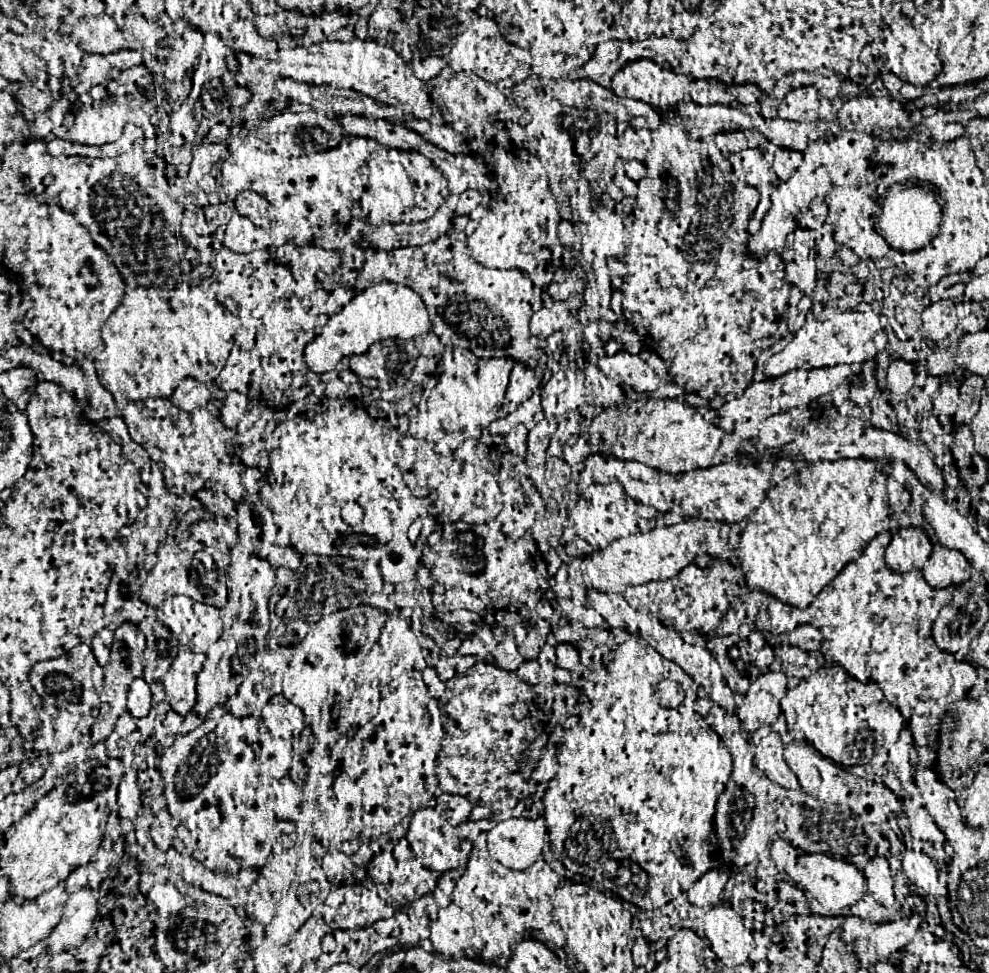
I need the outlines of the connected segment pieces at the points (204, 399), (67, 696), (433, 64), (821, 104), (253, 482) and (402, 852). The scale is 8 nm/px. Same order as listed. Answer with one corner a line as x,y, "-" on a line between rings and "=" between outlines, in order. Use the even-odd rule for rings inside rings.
187,377
171,395
171,403
181,411
193,411
197,407
205,407
209,403
209,391
197,379
=
85,643
69,649
65,655
59,655
55,659
37,661
29,671
29,683
41,701
57,709
65,709
77,717
91,715
101,707
99,691
103,687
103,667
95,661
91,647
=
433,55
433,59
419,59
419,61
415,61
413,63
413,73
417,75
417,79
429,83
433,77
437,77
443,71
443,67
447,67
447,61
437,57
437,55
=
813,85
793,89
785,95
785,99
779,105
779,117
789,121
815,121
825,119
833,113
831,101
821,97
=
247,467
243,477
241,477
241,487
245,493
253,495
257,493
257,481
259,481
259,471
255,467
=
403,837
403,839
399,839
399,843
395,845
395,849
393,849
393,855
395,855
395,859
397,861
407,861
407,859
413,859
413,851
411,851
411,847
409,847
409,841

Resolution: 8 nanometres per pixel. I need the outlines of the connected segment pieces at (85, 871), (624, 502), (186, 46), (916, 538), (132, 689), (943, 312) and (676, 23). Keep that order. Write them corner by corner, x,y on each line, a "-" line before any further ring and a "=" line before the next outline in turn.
111,811
109,819
107,819
107,833
105,839
99,845
99,851
95,853
95,857
81,867
75,867
67,879
65,879
65,887
69,893
79,891
83,887
97,887
109,873
109,867
115,859
115,839
119,837
119,813
=
611,483
611,485
605,485
605,487
593,485
593,487
583,489
583,493
579,495
579,501
575,503
575,507
567,511
567,525
571,525
595,549
605,549
607,543
611,543
615,539
655,529
659,517
661,517
661,513
657,509
629,499
621,491
619,483
=
195,31
189,35
181,35
181,39
173,39
173,53
169,63
163,65
163,77
169,81
181,81
191,69
199,55
199,47
203,43
203,33
=
921,527
897,529
891,533
891,541
885,549
885,565
891,571
907,571
911,567
921,567
935,547
931,535
=
137,677
129,685
129,695
127,695
127,711
135,717
141,717
149,711
151,707
151,691
145,679
=
939,299
929,303
921,313
921,331
931,341
945,339
957,325
955,303
951,299
=
679,9
673,17
673,31
671,31
671,37
675,39
685,39
685,37
691,37
693,31
697,27
697,19
687,11
687,9

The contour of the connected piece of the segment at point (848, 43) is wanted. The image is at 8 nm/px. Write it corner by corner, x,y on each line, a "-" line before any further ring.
853,23
853,25
847,25
847,27
841,27
841,29
833,29
829,33
831,41
833,41
833,47
835,51
847,59
847,61
855,61
863,49
863,45
869,41
869,35
865,31
865,25
859,25
859,23

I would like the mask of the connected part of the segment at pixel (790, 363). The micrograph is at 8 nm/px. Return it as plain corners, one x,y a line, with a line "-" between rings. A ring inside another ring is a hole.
839,311
827,321
807,321
801,329
797,329
789,343
775,353
765,365
765,373
769,377
781,375
793,369
815,369
815,367
833,367
833,365
853,365
871,361
879,349
885,345
885,335
873,311

